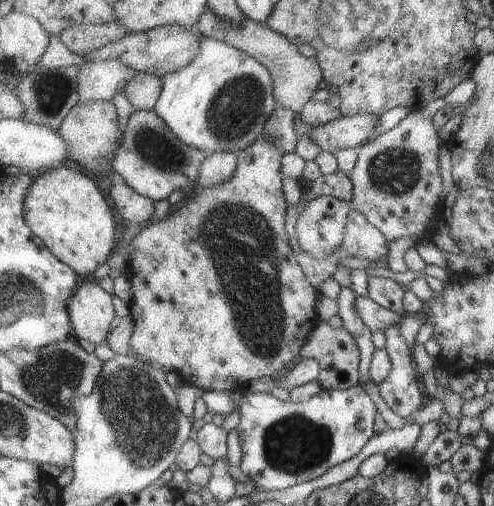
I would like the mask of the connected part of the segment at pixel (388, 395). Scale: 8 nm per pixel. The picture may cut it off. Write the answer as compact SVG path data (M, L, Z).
M400 324L390 326L384 334L386 336L384 348L387 349L388 354L391 356L393 367L388 378L378 385L378 390L387 406L397 415L406 418L410 414L416 414L419 410L422 410L428 398L414 362L413 346L402 338Z

